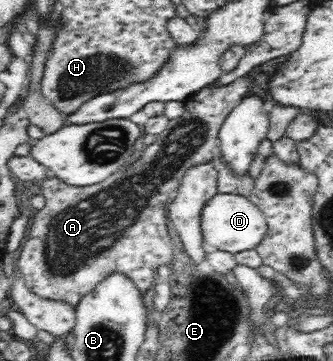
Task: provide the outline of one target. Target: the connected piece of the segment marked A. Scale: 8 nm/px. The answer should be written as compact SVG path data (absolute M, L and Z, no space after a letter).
M241 76L237 78L232 83L224 86L208 87L204 86L200 88L197 92L194 92L191 96L188 96L184 101L185 111L181 116L177 118L171 118L168 120L167 128L161 132L161 134L156 135L156 141L153 144L150 144L148 147L144 148L143 154L135 162L128 166L123 166L119 170L116 170L109 178L103 180L103 182L91 185L91 186L73 186L63 182L60 178L49 175L45 178L41 186L41 194L45 197L45 207L35 211L31 216L28 227L29 230L29 239L25 240L25 244L20 246L17 251L19 255L19 260L17 260L17 268L21 277L24 279L24 284L27 285L27 288L43 297L53 300L65 300L69 303L76 306L76 304L81 300L81 297L88 291L91 290L108 272L117 270L121 271L127 276L131 277L141 293L144 294L145 290L158 281L158 276L156 273L156 268L159 264L168 264L171 265L171 259L173 256L173 245L171 245L171 238L167 236L167 210L166 207L170 204L171 200L175 198L177 187L183 178L183 175L194 165L201 163L209 163L213 156L211 155L211 150L215 146L219 146L219 131L227 115L233 110L233 107L241 100L241 97L244 97L245 94L255 86L255 79L251 76Z

